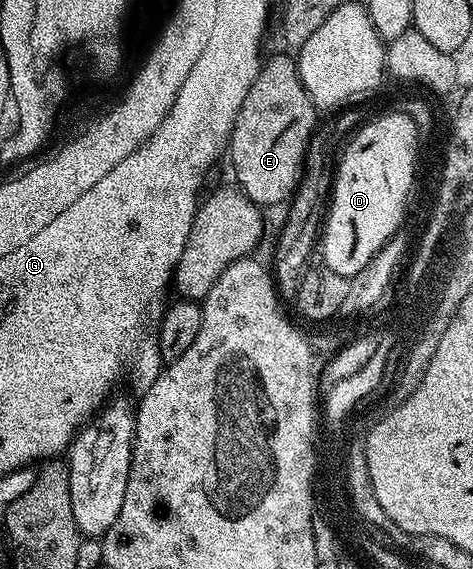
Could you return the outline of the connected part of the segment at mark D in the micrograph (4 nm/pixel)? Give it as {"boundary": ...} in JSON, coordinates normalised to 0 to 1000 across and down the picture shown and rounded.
{"boundary":[[[846,199],[829,200],[831,202],[810,202],[803,209],[789,211],[786,216],[778,216],[778,213],[770,214],[765,221],[748,232],[746,243],[751,241],[751,246],[746,246],[742,253],[736,250],[732,257],[723,260],[721,278],[715,281],[712,299],[706,302],[704,334],[696,344],[696,369],[687,378],[687,397],[679,406],[679,441],[683,434],[679,453],[685,462],[696,466],[696,473],[704,473],[704,480],[721,480],[723,483],[740,487],[757,480],[759,475],[770,473],[782,455],[814,432],[818,422],[825,420],[837,406],[846,404],[850,392],[844,390],[852,385],[852,371],[858,373],[863,369],[863,351],[854,344],[854,336],[858,336],[856,323],[873,320],[886,241],[877,227],[877,216],[865,204]]]}

